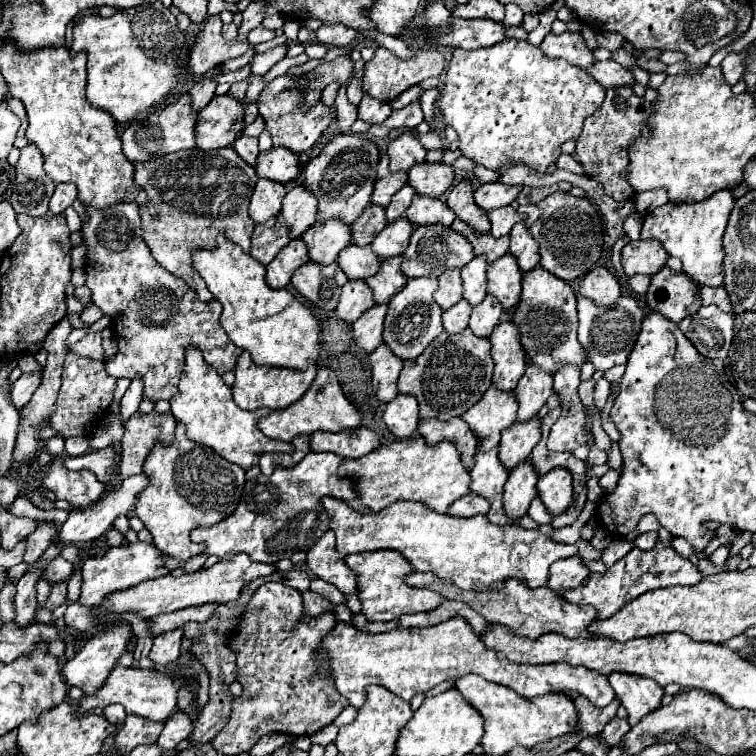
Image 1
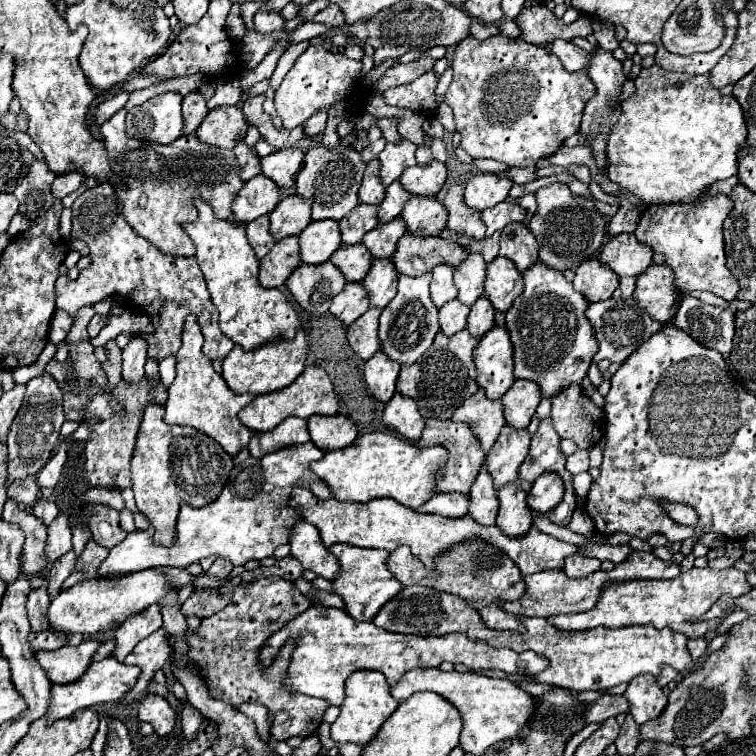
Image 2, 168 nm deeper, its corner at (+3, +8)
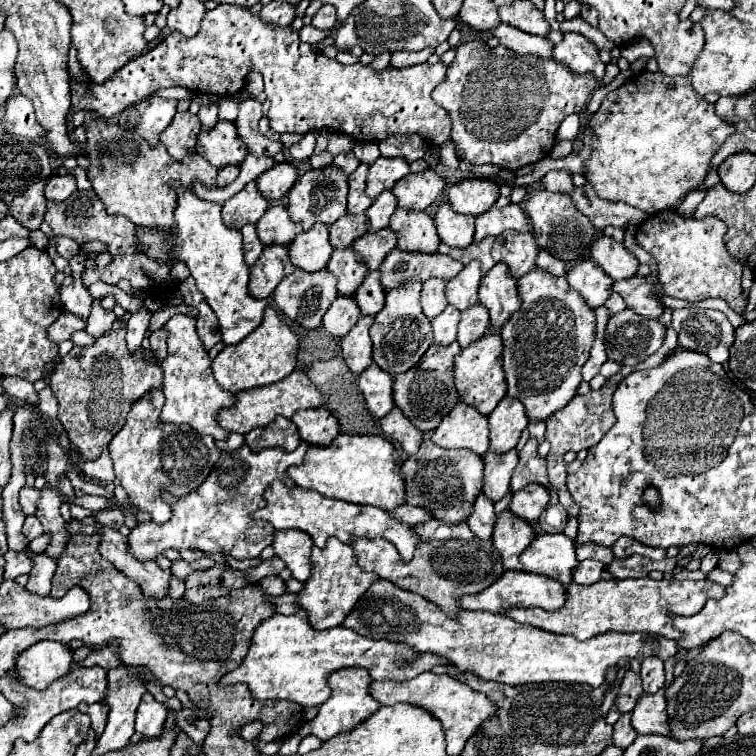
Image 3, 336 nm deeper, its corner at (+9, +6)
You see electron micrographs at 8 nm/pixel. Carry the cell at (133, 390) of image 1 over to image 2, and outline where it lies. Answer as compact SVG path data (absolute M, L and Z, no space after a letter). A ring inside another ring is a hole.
M136 334L132 336L130 344L122 350L122 376L128 380L128 382L136 382L144 376L144 364L146 364L146 350L148 350L148 344L146 340Z

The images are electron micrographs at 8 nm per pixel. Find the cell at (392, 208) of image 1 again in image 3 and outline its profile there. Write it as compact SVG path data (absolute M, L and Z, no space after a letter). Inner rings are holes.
M390 190L382 192L382 194L374 200L374 204L366 210L368 230L382 230L382 228L386 228L388 222L390 222L392 212L396 210L396 206L398 206L398 200L396 200L394 192L390 192Z

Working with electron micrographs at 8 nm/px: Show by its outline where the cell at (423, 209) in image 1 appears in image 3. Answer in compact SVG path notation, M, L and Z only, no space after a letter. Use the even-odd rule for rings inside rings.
M398 208L392 214L390 228L398 232L398 248L408 252L436 252L440 238L432 216L422 210Z

